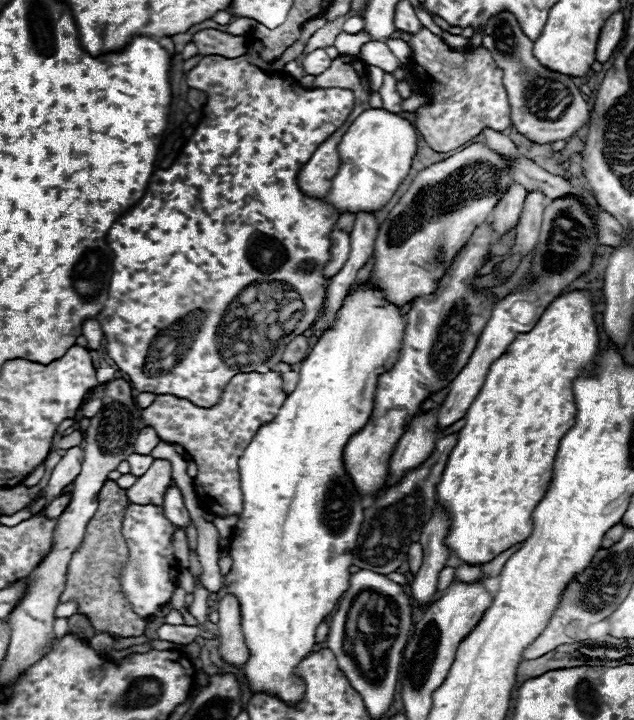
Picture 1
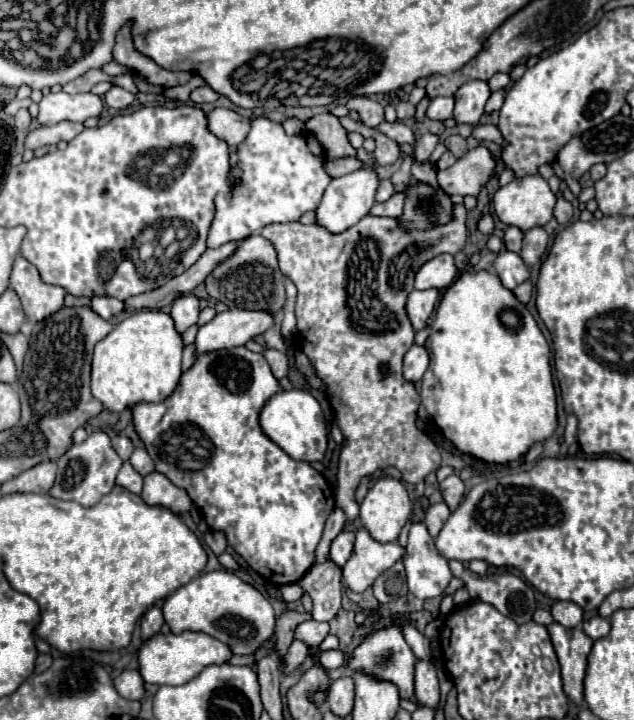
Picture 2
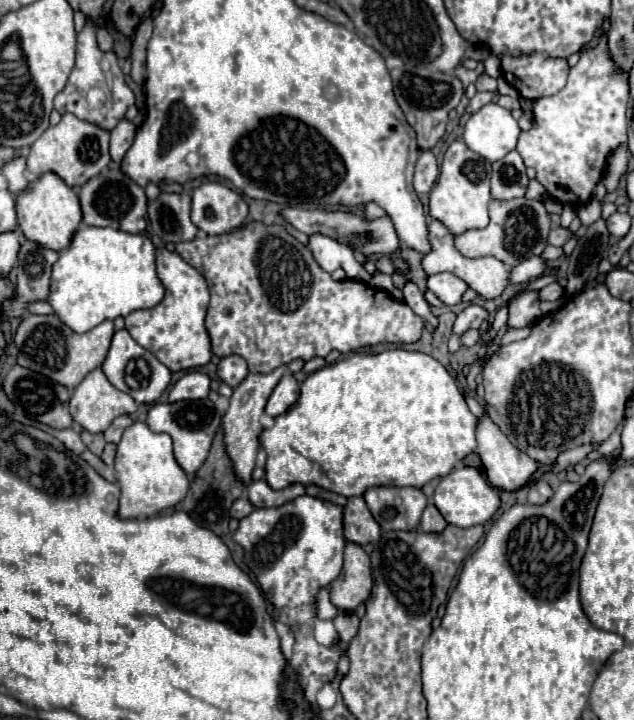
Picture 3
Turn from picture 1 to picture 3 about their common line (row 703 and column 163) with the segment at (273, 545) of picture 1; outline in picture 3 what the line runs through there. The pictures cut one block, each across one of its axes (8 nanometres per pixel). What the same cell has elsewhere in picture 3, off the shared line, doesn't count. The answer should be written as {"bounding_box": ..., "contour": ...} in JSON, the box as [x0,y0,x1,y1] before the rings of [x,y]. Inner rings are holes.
{"bounding_box":[48,226,164,332],"contour":[[[80,226],[52,268],[48,302],[74,332],[88,332],[104,320],[128,316],[140,308],[152,308],[164,298],[164,286],[156,274],[156,248],[144,234],[128,234],[114,228]]]}

